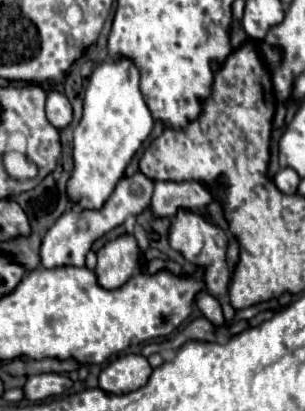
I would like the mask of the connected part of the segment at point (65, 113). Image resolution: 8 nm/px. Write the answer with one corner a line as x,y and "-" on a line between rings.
49,92
47,96
47,118
55,128
65,128
71,118
73,118
73,108
71,102
67,100
67,96
63,92

